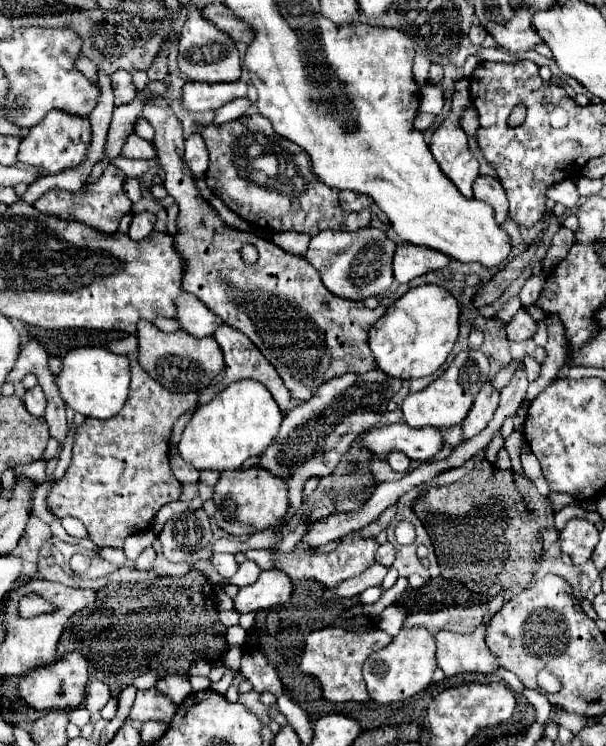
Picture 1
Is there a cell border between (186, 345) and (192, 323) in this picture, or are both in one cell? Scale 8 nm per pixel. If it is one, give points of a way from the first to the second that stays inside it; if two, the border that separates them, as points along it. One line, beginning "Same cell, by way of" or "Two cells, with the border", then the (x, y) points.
Two cells, with the border (180, 329), (183, 332), (187, 332), (187, 334), (193, 336), (193, 338), (206, 338), (207, 336), (213, 337)

